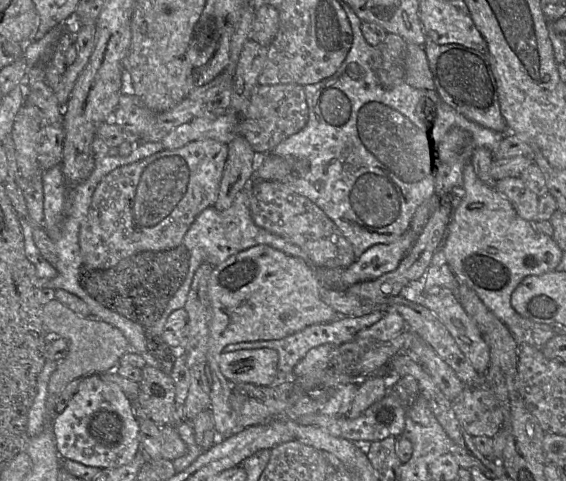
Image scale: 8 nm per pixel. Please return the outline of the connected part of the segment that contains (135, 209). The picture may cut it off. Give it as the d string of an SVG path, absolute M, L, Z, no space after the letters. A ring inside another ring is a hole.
M204 139L179 149L162 150L109 173L96 187L80 227L79 247L83 265L94 270L105 270L140 252L160 252L182 245L185 234L197 216L216 203L227 157L228 144Z

